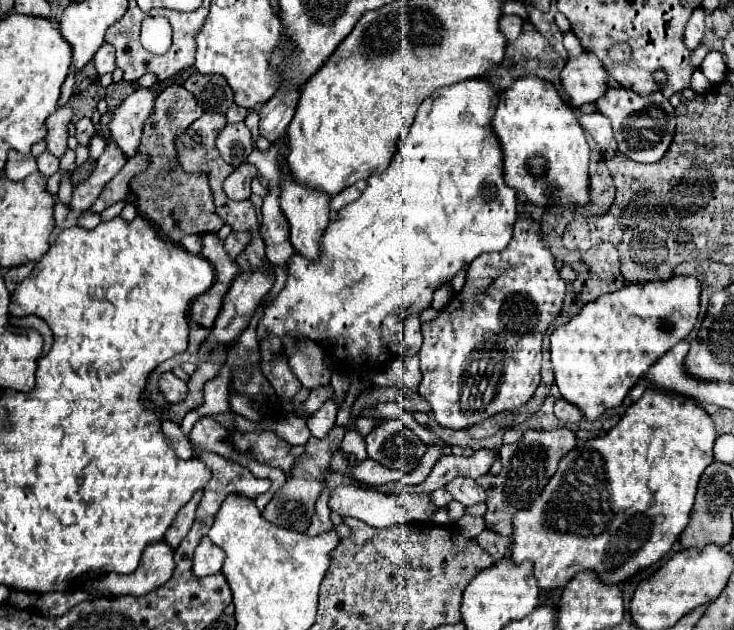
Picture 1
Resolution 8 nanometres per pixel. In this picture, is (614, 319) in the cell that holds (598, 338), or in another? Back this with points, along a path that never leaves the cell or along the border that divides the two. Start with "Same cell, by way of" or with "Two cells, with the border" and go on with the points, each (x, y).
Same cell, by way of (604, 328)

